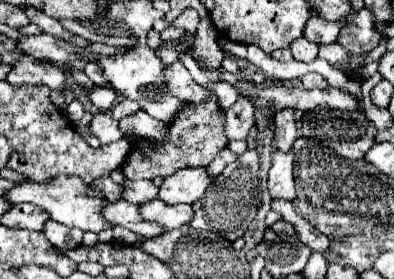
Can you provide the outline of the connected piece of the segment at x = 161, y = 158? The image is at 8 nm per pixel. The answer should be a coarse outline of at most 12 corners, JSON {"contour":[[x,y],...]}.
{"contour":[[214,89],[188,103],[160,141],[134,139],[128,179],[206,167],[226,147]]}

